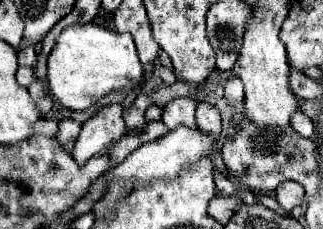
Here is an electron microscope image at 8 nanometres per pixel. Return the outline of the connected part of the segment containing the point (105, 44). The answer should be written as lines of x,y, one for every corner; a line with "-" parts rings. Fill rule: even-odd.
94,22
68,26
48,56
50,94
68,110
86,110
114,90
134,90
144,76
134,40
130,34
106,30

